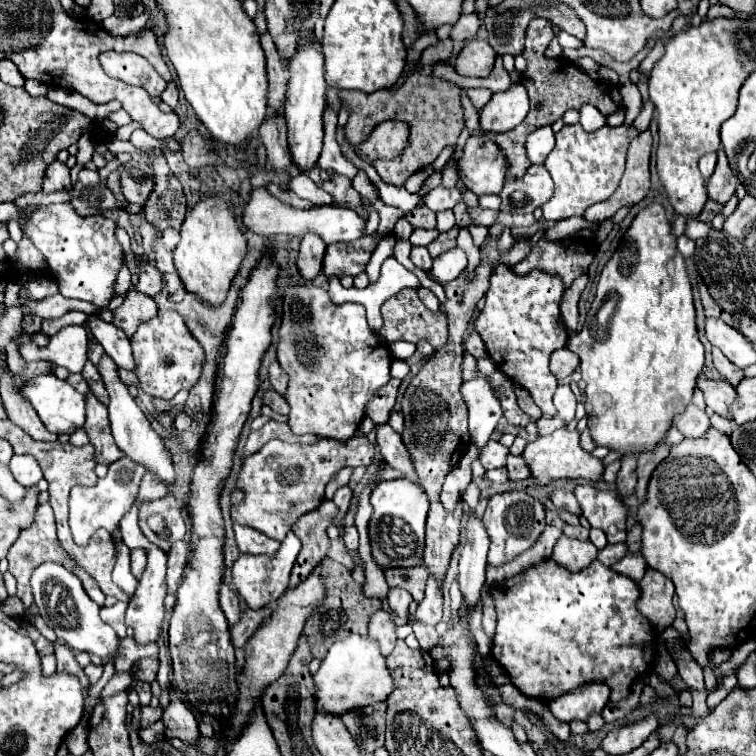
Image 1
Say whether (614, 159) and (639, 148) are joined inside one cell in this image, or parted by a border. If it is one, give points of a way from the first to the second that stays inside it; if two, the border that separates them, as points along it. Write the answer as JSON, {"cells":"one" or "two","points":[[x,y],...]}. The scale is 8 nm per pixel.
{"cells":"two","points":[[583,216],[590,206],[607,200],[616,191],[624,175],[630,142],[638,136],[639,132]]}

